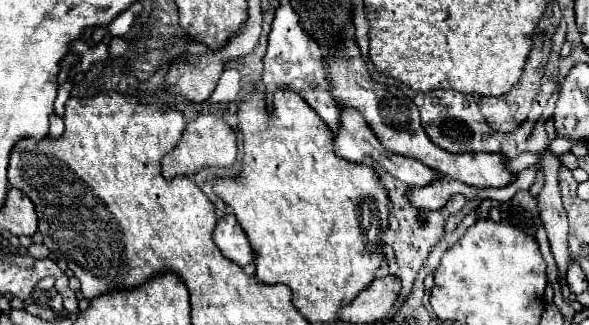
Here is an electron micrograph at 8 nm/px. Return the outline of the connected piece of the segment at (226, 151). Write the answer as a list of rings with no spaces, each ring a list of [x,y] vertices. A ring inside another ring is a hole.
[[[205,114],[199,116],[197,120],[189,122],[183,130],[183,136],[177,144],[175,150],[171,150],[165,158],[163,158],[163,176],[167,180],[173,180],[177,176],[191,176],[201,168],[209,168],[209,166],[221,166],[221,168],[231,168],[235,164],[235,156],[237,156],[237,144],[235,144],[235,132],[229,124],[225,124],[223,120]]]

